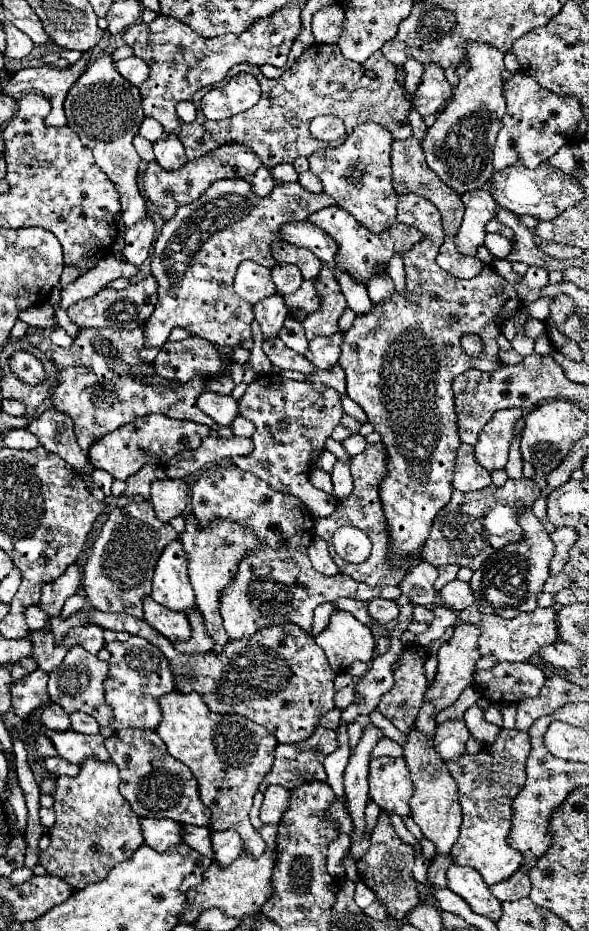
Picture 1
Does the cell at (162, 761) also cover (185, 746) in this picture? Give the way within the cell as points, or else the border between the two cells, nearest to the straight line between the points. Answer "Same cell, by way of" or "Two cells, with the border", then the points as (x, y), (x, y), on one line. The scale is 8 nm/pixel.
Two cells, with the border (156, 731), (157, 735), (165, 742), (169, 753), (175, 759), (182, 761), (195, 776), (199, 784), (202, 802), (211, 810), (209, 826)

